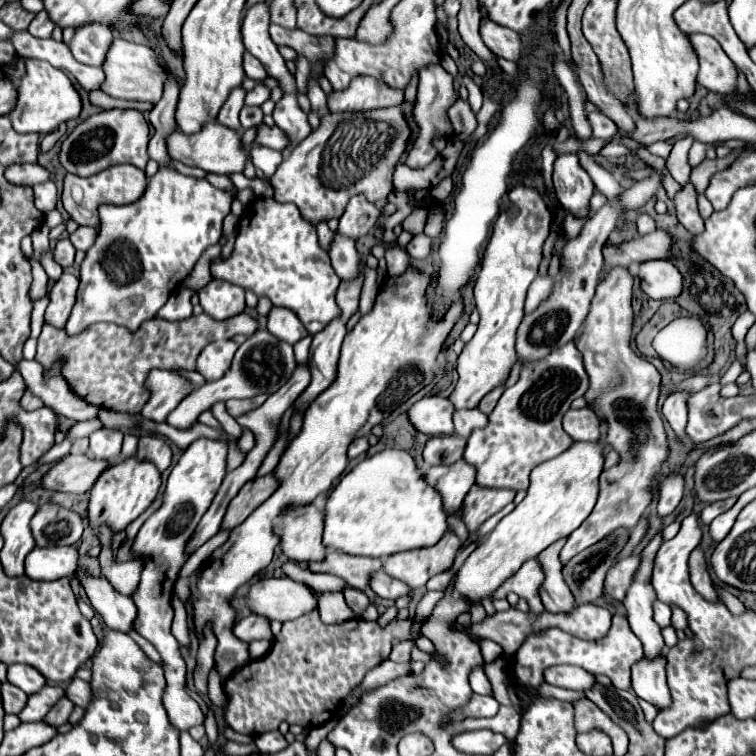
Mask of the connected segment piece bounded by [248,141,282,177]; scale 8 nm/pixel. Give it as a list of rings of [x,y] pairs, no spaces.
[[[256,141],[250,143],[250,153],[252,153],[252,161],[258,169],[264,171],[266,177],[274,175],[274,171],[278,169],[278,165],[282,163],[282,153],[280,151],[274,151],[274,149],[268,149],[268,147],[262,147],[258,145]]]

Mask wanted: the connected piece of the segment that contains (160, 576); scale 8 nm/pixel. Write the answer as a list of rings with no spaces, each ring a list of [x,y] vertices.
[[[200,437],[188,445],[188,449],[182,453],[176,467],[170,471],[166,491],[164,491],[164,503],[162,507],[140,527],[136,539],[134,539],[134,551],[144,557],[144,571],[138,589],[130,595],[138,615],[134,621],[134,629],[148,639],[156,651],[162,657],[162,669],[166,677],[166,691],[164,691],[164,709],[168,713],[168,721],[172,727],[180,731],[188,731],[190,727],[204,723],[204,713],[200,705],[188,695],[186,691],[186,663],[180,655],[180,643],[170,633],[172,623],[172,589],[178,579],[180,567],[186,561],[184,545],[188,543],[196,521],[204,515],[204,509],[208,509],[208,503],[212,503],[212,495],[216,495],[224,475],[226,475],[226,453],[228,445],[226,441],[214,441]]]

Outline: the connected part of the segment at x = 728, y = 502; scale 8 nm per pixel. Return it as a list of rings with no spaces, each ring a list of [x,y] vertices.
[[[724,499],[724,501],[718,501],[718,503],[710,503],[710,505],[706,505],[706,507],[702,509],[702,513],[700,513],[700,521],[702,521],[704,525],[712,523],[714,517],[718,517],[718,515],[724,513],[724,511],[728,511],[734,503],[736,503],[736,499]]]

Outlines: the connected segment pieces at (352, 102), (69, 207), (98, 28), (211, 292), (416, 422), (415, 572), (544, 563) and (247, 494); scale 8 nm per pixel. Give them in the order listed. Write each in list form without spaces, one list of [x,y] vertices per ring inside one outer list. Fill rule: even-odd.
[[[356,77],[344,93],[332,93],[328,97],[330,113],[342,111],[372,111],[372,109],[388,109],[400,105],[404,101],[404,93],[396,93],[396,89],[388,89],[380,85],[374,77]]]
[[[112,165],[92,177],[76,177],[68,173],[64,177],[64,191],[62,191],[62,203],[64,209],[70,213],[70,217],[78,225],[98,225],[98,205],[112,203],[112,205],[128,205],[142,197],[146,189],[146,175],[142,169],[134,169],[132,165]]]
[[[86,25],[78,29],[74,39],[70,41],[70,51],[76,61],[84,65],[104,65],[104,59],[110,51],[114,35],[104,25]]]
[[[212,279],[200,293],[200,305],[206,315],[214,319],[230,319],[246,311],[244,289],[228,283]]]
[[[424,397],[412,405],[408,417],[412,425],[426,435],[452,435],[454,405],[442,397]]]
[[[450,531],[432,549],[396,553],[384,559],[384,571],[394,579],[404,581],[410,589],[420,589],[430,577],[450,571],[460,551],[462,541]]]
[[[564,539],[552,543],[550,547],[546,547],[536,559],[544,571],[544,583],[540,587],[540,599],[546,611],[552,613],[562,613],[574,607],[572,595],[568,585],[562,579],[562,563],[558,559],[558,553],[564,545]]]
[[[266,475],[266,477],[256,477],[252,481],[248,481],[238,495],[228,503],[228,509],[224,513],[220,531],[232,529],[236,525],[240,525],[258,505],[262,505],[276,489],[276,481],[274,477]]]

